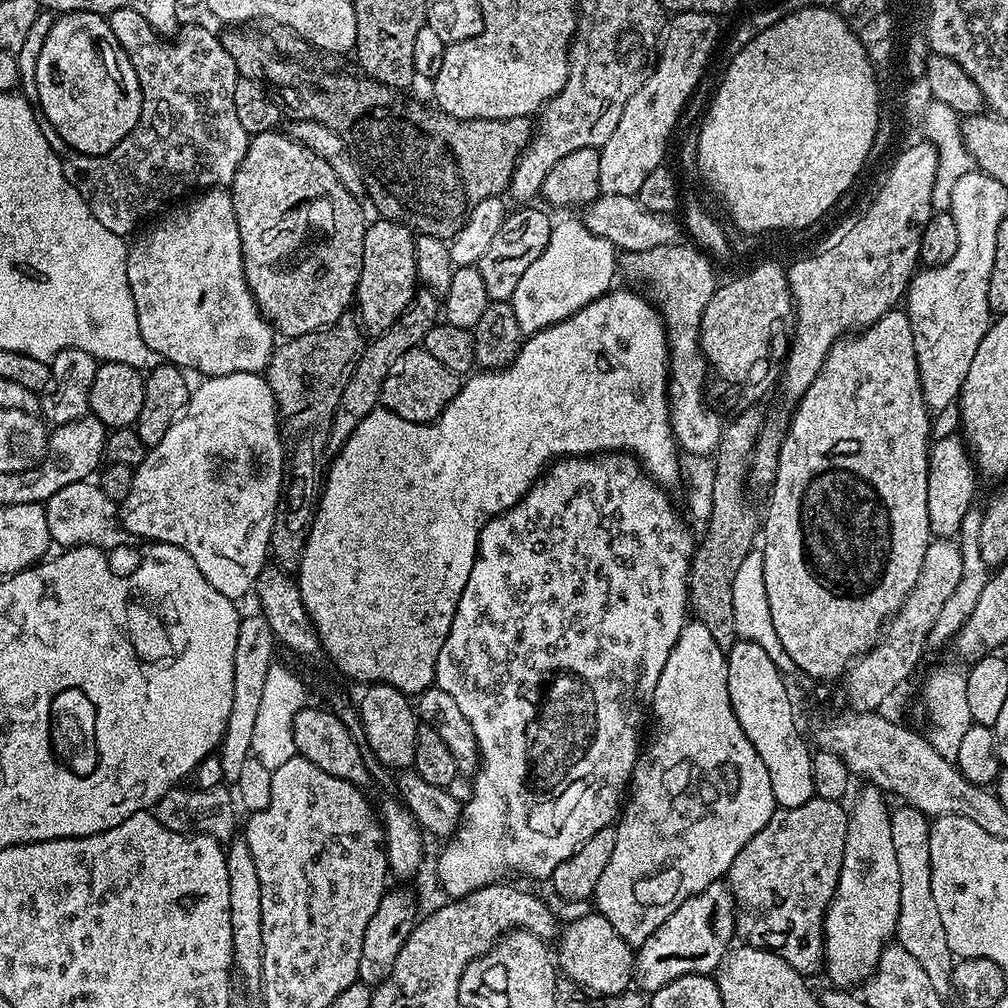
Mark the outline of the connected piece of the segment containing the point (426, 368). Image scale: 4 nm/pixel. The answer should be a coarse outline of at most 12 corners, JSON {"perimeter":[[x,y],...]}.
{"perimeter":[[422,346],[386,374],[380,404],[430,424],[462,380]]}

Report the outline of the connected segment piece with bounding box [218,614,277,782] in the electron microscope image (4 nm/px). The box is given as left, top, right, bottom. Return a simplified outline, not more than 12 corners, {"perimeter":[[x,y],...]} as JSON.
{"perimeter":[[245,615],[234,652],[234,706],[218,755],[236,782],[251,753],[277,641],[270,622]]}

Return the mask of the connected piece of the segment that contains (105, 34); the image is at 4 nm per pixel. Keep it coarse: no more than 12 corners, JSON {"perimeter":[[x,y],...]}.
{"perimeter":[[91,11],[47,25],[38,108],[105,156],[142,110],[138,74]]}

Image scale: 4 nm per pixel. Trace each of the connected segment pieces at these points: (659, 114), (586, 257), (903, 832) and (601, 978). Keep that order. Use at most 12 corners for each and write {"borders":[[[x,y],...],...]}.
{"borders":[[[671,17],[658,59],[600,154],[600,191],[636,196],[720,36]],[[557,223],[510,301],[526,334],[570,318],[618,276],[618,250]],[[891,813],[896,940],[942,997],[955,964],[930,883],[931,821]],[[599,912],[558,936],[558,968],[577,988],[617,996],[636,957]]]}

